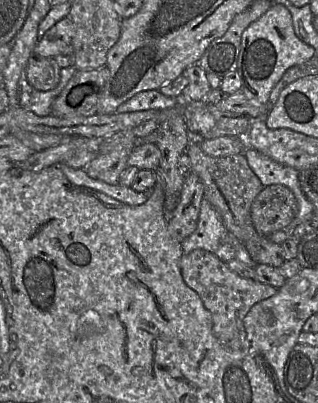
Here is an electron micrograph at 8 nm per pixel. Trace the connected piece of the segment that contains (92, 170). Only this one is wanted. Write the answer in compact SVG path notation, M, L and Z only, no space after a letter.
M132 129L121 130L99 139L97 155L85 168L88 176L107 184L119 184L121 173L128 166L128 158L136 146Z

